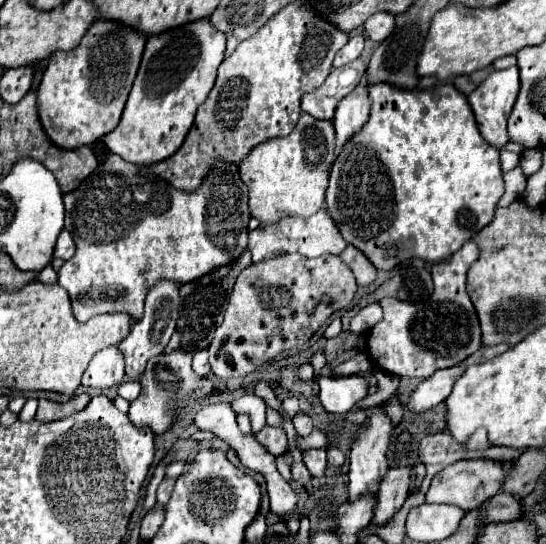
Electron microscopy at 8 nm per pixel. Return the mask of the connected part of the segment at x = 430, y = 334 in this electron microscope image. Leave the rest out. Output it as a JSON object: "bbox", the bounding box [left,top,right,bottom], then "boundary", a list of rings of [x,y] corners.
{"bbox":[365,241,481,379],"boundary":[[[467,241],[457,253],[453,253],[453,257],[449,261],[433,265],[431,275],[433,275],[435,289],[433,289],[431,299],[425,305],[403,303],[403,301],[393,299],[393,297],[385,297],[385,299],[379,301],[379,305],[383,309],[383,319],[367,331],[367,339],[365,339],[369,359],[375,367],[379,367],[381,371],[385,371],[389,375],[395,375],[395,377],[425,379],[431,373],[435,373],[437,369],[453,367],[453,365],[465,361],[469,355],[473,355],[481,347],[481,331],[479,331],[477,313],[475,313],[475,307],[473,307],[473,303],[471,303],[471,299],[465,291],[465,275],[477,259],[479,259],[477,243]]]}

